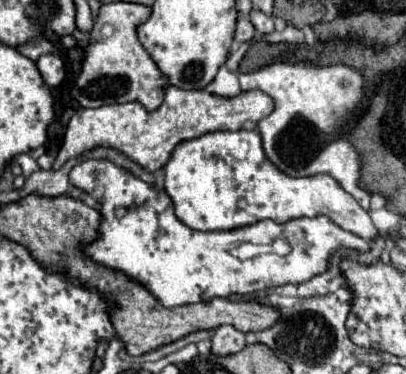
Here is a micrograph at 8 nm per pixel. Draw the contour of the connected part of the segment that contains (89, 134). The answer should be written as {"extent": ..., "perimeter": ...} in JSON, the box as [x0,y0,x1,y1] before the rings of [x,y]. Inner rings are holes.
{"extent":[51,86,273,172],"perimeter":[[[169,86],[165,90],[165,100],[155,112],[147,112],[139,102],[83,108],[73,114],[65,128],[63,146],[53,162],[51,170],[59,170],[69,158],[77,158],[97,146],[115,148],[129,160],[137,162],[143,170],[155,172],[165,166],[173,148],[197,136],[217,130],[241,130],[247,120],[259,122],[273,110],[273,100],[263,92],[241,92],[235,98],[221,98],[207,94],[205,90],[181,90]]]}

